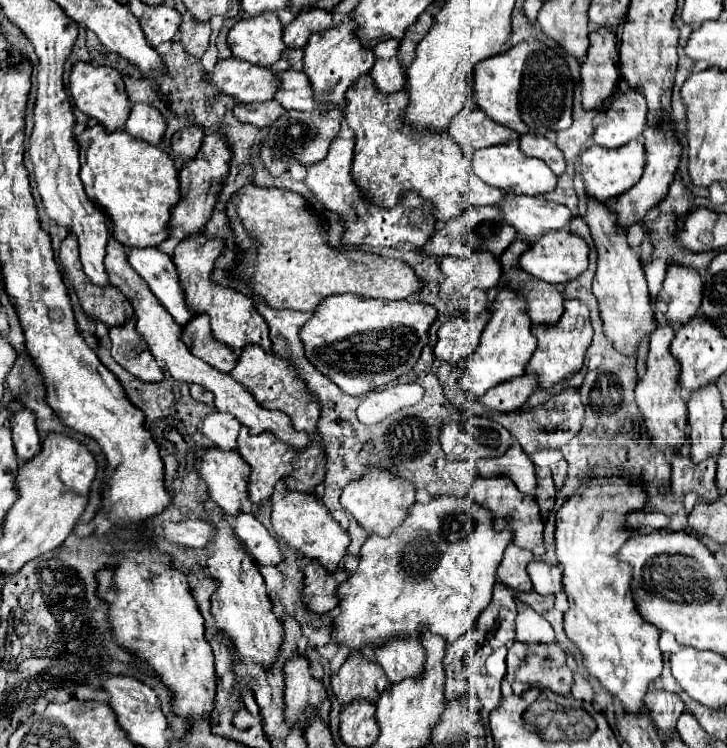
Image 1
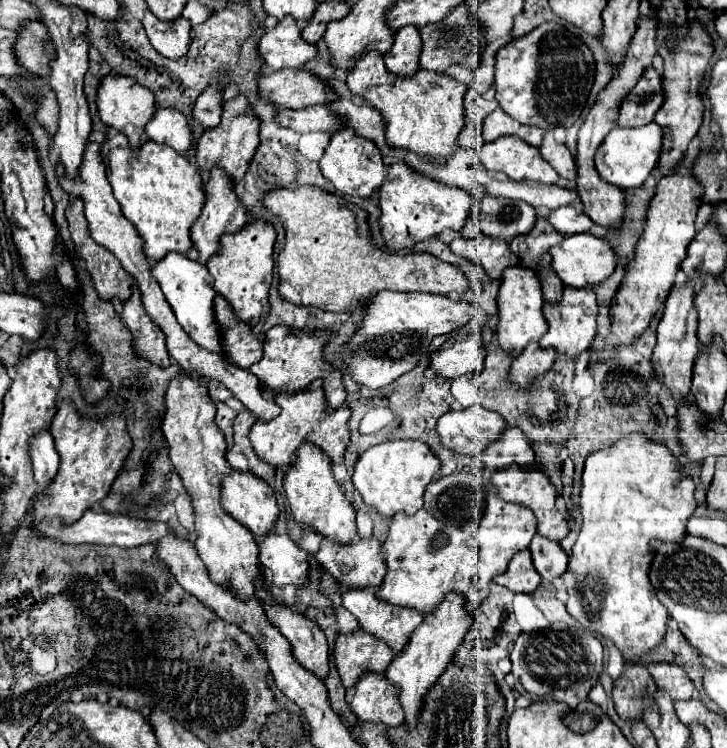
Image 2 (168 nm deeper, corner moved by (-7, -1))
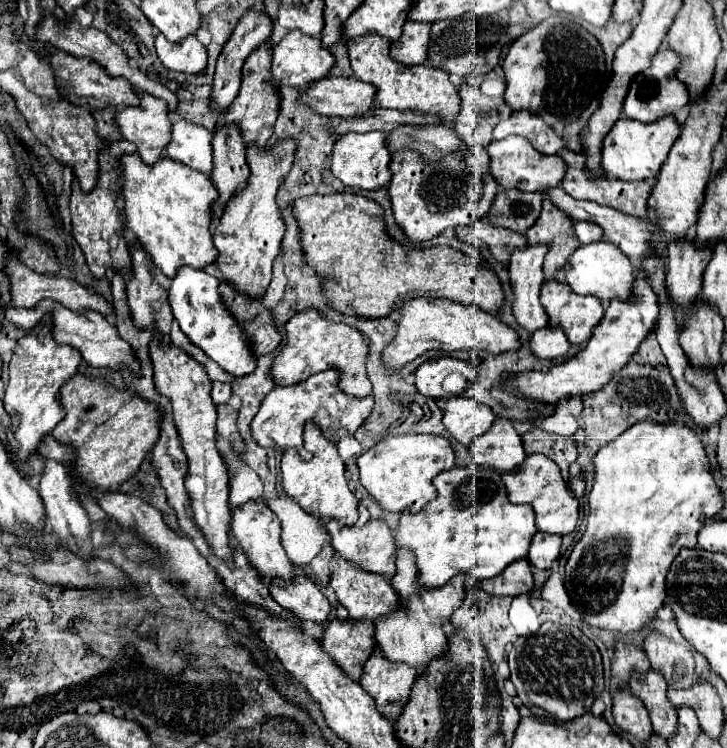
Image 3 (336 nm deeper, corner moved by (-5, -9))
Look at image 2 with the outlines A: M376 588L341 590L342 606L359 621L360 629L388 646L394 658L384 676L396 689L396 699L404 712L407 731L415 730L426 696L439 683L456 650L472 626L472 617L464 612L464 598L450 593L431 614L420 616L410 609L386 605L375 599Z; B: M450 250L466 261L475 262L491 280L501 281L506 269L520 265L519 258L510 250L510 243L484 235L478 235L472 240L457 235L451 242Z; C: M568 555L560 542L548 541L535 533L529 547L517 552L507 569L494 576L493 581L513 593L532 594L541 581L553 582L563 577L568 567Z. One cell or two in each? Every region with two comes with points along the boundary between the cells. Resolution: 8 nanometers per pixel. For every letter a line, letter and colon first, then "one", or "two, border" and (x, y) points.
A: two, border (424, 616), (410, 634), (406, 646), (394, 657)
B: one
C: two, border (528, 548), (532, 566), (541, 580)

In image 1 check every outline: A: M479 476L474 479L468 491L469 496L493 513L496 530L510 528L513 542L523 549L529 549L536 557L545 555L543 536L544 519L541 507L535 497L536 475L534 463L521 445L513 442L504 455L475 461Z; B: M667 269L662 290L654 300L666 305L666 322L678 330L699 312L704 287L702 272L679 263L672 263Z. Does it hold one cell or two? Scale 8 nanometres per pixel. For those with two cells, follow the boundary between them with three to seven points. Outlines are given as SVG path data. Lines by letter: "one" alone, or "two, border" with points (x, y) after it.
A: two, border (478, 476), (505, 475), (511, 479), (520, 491), (534, 494)
B: one

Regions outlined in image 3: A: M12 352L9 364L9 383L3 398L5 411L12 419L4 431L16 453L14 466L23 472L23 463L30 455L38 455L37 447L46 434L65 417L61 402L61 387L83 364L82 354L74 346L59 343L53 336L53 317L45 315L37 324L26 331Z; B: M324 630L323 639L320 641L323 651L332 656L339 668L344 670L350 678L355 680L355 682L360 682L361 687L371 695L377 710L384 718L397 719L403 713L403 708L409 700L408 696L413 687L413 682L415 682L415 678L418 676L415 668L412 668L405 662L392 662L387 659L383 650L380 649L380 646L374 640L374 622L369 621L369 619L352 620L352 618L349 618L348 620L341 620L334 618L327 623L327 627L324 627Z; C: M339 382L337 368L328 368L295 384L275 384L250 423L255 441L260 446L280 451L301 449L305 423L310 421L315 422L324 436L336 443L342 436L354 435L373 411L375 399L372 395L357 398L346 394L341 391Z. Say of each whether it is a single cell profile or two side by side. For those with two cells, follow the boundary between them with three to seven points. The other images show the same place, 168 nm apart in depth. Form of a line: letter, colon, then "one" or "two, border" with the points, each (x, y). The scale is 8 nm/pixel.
A: one
B: two, border (376, 643), (362, 665), (360, 681)
C: one

